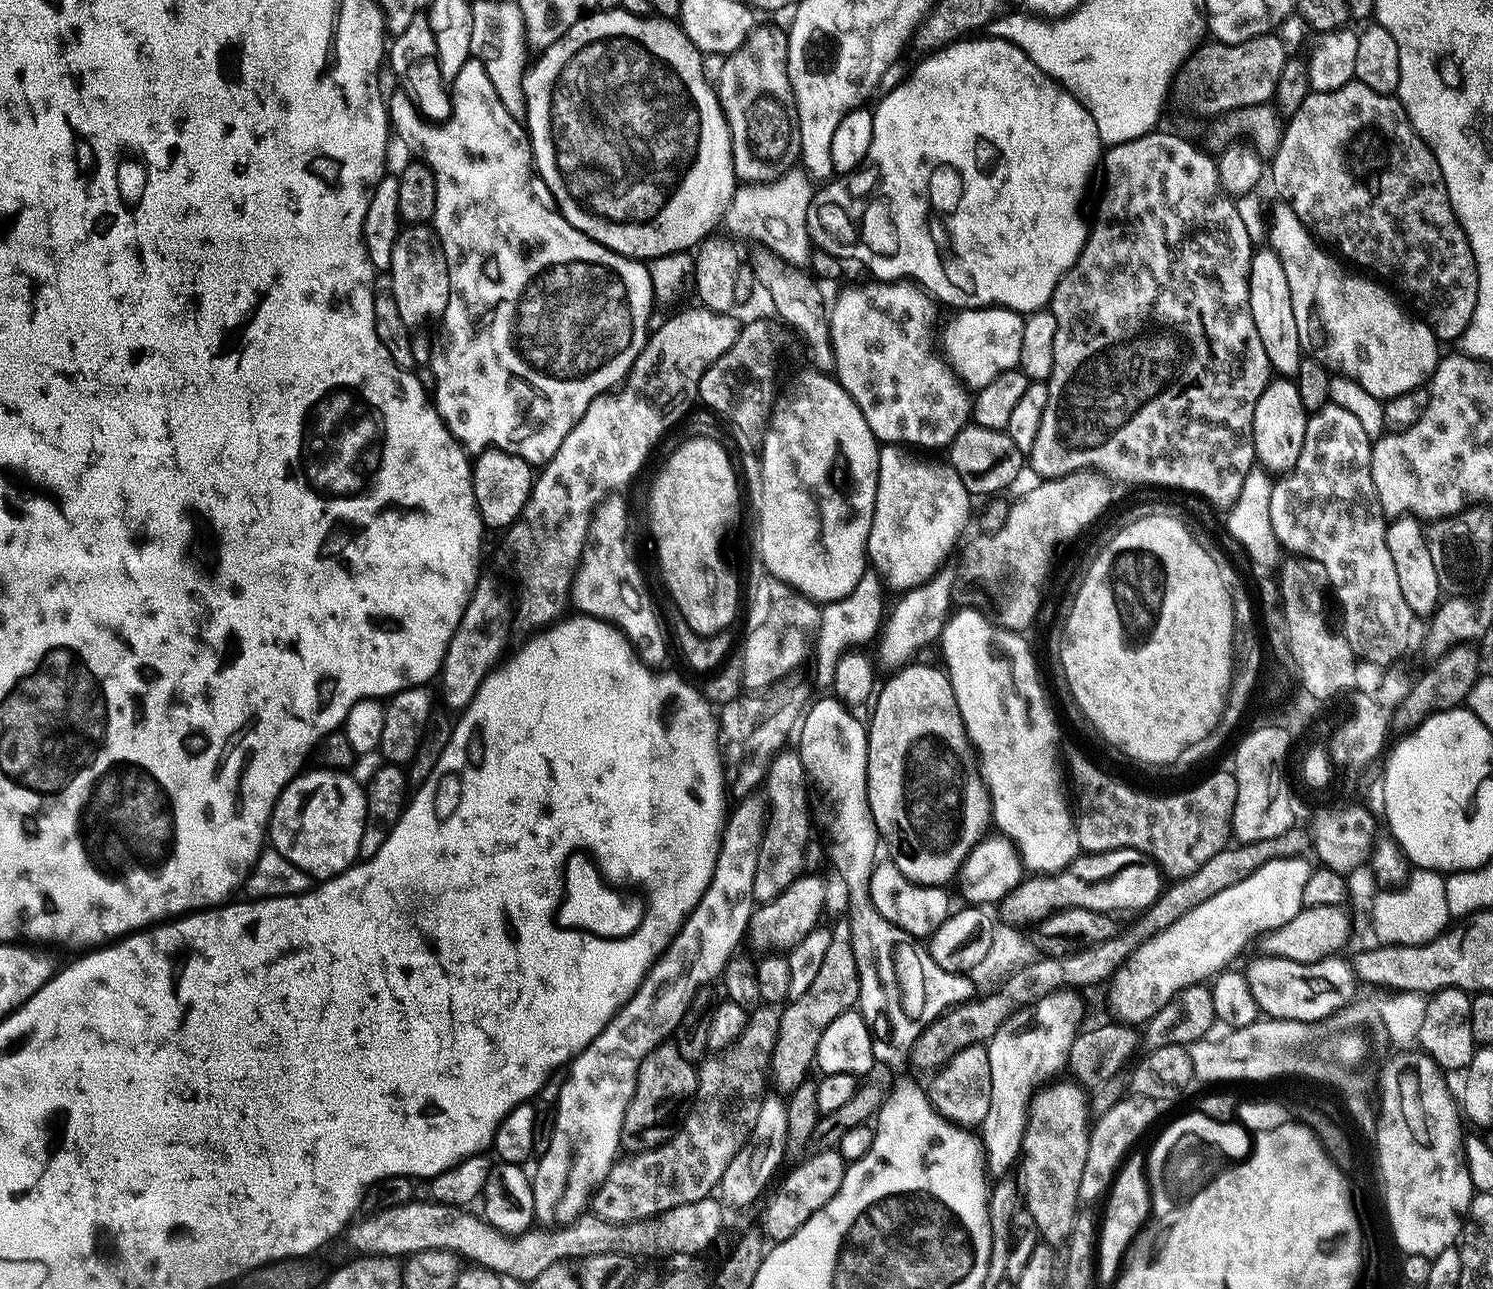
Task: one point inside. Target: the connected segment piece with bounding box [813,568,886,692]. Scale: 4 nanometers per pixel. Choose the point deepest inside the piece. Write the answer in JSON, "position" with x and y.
{"position":[854,620]}

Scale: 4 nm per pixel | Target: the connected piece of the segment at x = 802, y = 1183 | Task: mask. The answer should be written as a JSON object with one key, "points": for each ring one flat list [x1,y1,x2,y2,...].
{"points":[[812,1152,808,1156,785,1178,780,1190,766,1208,763,1231,769,1241,779,1242,802,1230,802,1226,806,1226,806,1222,810,1222,810,1218,814,1218,814,1214,818,1214,818,1210,822,1210,826,1202,830,1202,830,1198,834,1198,834,1194,838,1194,842,1186,842,1178,846,1174,848,1164,841,1152]]}

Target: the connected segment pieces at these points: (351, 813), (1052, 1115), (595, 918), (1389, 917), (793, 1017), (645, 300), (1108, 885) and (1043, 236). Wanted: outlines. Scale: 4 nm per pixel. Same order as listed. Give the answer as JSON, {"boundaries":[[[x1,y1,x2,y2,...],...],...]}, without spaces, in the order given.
{"boundaries":[[[316,766,313,772,301,771,282,790,278,802,272,811,272,819,268,821,267,835,270,837,271,847,276,849,282,858,286,858,298,870,305,872,309,878,316,882,329,880,340,872,345,872,357,863,362,842,362,830,366,822,366,788,354,777,348,776,347,771,335,768]],[[1045,1083,1028,1105,1028,1125,1020,1147,1022,1168,1024,1164,1022,1200,1034,1214,1043,1241,1060,1246,1071,1235,1081,1207,1078,1185,1086,1167,1086,1150,1090,1150,1090,1096,1079,1083,1052,1083]],[[587,851,573,852,567,864,564,866,564,897,560,900,560,909,554,912,556,925,560,928,589,928,591,932,597,932,599,936,606,938,618,938,622,935,619,927,631,924,634,915,631,907,620,904,618,890,612,888,611,883,602,875,597,861,590,858]],[[1413,869,1404,885,1379,891,1378,894,1372,904,1372,928,1377,943,1400,947,1427,944,1445,931,1451,921,1445,877,1432,869]],[[848,922,833,923,831,929,830,947,826,949,826,959,818,969,818,978,814,978,810,990,806,990,802,998,791,1001,780,1012,780,1034,770,1069,775,1087,777,1084,780,1088,793,1090,804,1080,809,1079,811,1072,808,1071,813,1071,818,1041,822,1038,826,1026,830,1026,834,1018,853,1011,859,1005,859,970,851,942,851,926]],[[475,58,466,61,462,66,462,70,458,71,458,76,450,83,450,95,452,97,452,115,443,122,429,122,421,116,420,111,416,109,416,105,412,103,411,98,408,97,407,92,403,90,396,90,396,93,387,97,386,103,388,105,388,118,390,121,391,131,413,152,412,156,419,158,429,170,433,172,434,182,437,183,437,204,430,221,431,227,434,229,435,239,438,241,441,253,444,256,444,261,448,267,450,274,450,302,446,306,442,317,442,325,444,324,444,336,448,341,444,344,444,352,438,351,431,357,430,369,436,375,436,396,434,392,434,407,436,413,442,418,442,422,450,430,450,434,454,439,460,443,461,448,469,454,479,454,486,451,488,448,497,448,503,452,514,454,518,458,522,458,525,462,533,466,543,466,548,463,550,458,554,458,554,454,558,454,558,446,562,446,562,438,566,438,566,434,570,434,572,427,579,422,582,414,586,414,586,410,590,406,590,402,594,402,599,396,611,393,613,390,620,387,624,383,624,379,628,377,628,372,634,366,634,362,638,358,638,354,642,354,644,344,648,341,650,335,650,323,648,319,652,316,652,300,654,301,654,293,652,291,652,279,648,273,648,264,639,260,633,260,630,256,623,256,614,250,610,250,606,246,602,246,598,242,594,242,586,234,582,234,582,230,574,230,574,226,570,226,570,222,566,222,559,210,556,208,554,198,550,194,550,190,546,187,539,178,534,178,534,165,532,162,532,145,528,143,528,134,525,125,521,121,515,120,510,114,510,110,506,110,506,106,502,106,502,98,498,98,498,90,494,90,494,82,490,82,490,74,486,74,486,66,482,66,482,62]],[[1123,848,1081,854,1059,874,1021,880,1020,885,1009,892,1005,900,1000,901,999,919,1006,924,1025,926,1028,922,1045,920,1059,908,1085,908,1109,914,1140,914,1159,900,1162,891,1160,876,1162,877,1161,869,1138,850]],[[980,38,957,40,941,51,925,55,921,59,924,61,913,72,911,70,907,78,879,97,880,105,874,108,876,125,868,156,880,160,880,168,884,168,884,188,880,188,880,200,876,200,876,204,868,208,868,216,864,216,864,248,860,248,855,259,864,263,876,275,873,277,877,281,900,282,911,278,933,301,941,300,952,310,999,306,1021,314,1038,312,1051,301,1058,282,1064,272,1074,266,1088,237,1089,225,1086,216,1084,220,1080,213,1080,203,1084,200,1092,171,1095,168,1097,171,1102,156,1102,138,1094,126,1095,118,1084,105,1041,70,1031,56,1022,54,1018,46,1005,40,976,39]]]}

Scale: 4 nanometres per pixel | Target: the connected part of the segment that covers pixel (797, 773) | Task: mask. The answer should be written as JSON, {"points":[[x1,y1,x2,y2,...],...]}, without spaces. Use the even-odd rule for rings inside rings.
{"points":[[781,750,772,759,762,783,766,797,766,819,762,844,758,850,758,870,754,874,753,901,769,904,805,871,804,855,808,852,808,835,812,820,808,817,810,781,796,750],[768,795,768,796,767,796]]}

